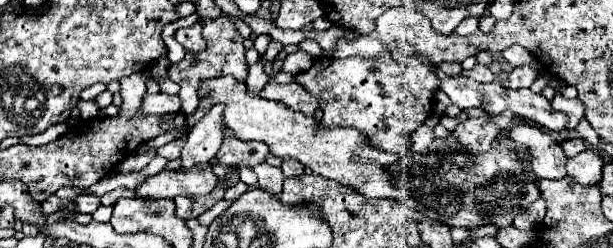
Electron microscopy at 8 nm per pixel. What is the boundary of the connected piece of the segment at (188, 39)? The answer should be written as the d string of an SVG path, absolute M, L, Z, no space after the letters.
M197 19L195 25L187 27L187 29L179 29L175 33L175 39L187 49L187 51L193 51L193 53L199 53L205 49L205 39L201 37L201 29L203 29L203 21Z

